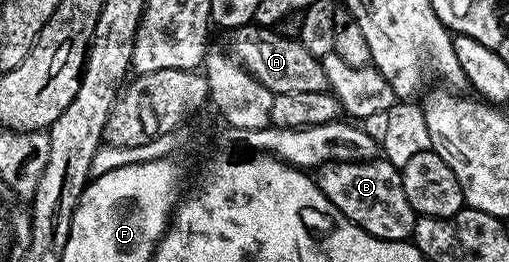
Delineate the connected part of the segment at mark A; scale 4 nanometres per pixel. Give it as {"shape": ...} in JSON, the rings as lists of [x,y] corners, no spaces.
{"shape":[[[248,25],[236,27],[225,44],[231,58],[247,70],[257,81],[261,81],[273,94],[281,93],[317,93],[328,90],[323,60],[318,55],[309,53],[305,45],[298,38],[287,35],[278,35],[278,30]]]}

